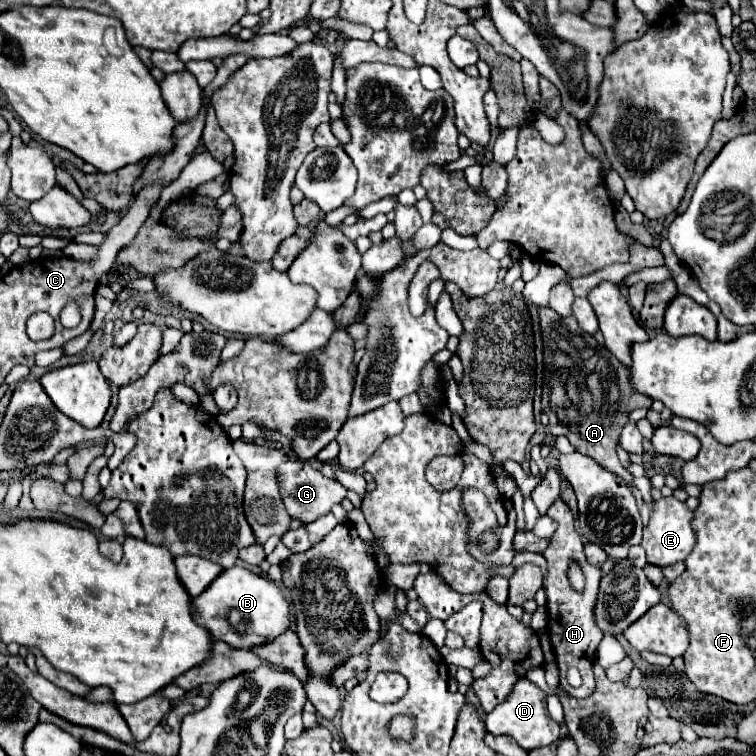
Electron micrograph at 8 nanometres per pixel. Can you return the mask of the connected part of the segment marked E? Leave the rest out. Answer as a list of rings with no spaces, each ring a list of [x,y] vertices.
[[[660,498],[656,502],[656,510],[650,516],[648,526],[644,528],[644,536],[642,536],[642,546],[646,550],[648,562],[656,564],[660,568],[674,564],[674,562],[684,562],[686,556],[692,552],[694,544],[696,544],[696,536],[690,528],[690,518],[692,512],[686,508],[684,502],[678,502],[676,498]]]

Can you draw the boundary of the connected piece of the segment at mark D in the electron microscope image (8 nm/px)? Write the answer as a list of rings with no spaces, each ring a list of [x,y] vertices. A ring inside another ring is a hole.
[[[520,678],[514,684],[512,694],[504,702],[500,702],[500,706],[496,706],[496,710],[492,710],[492,714],[488,714],[484,718],[488,732],[512,736],[524,750],[534,750],[534,748],[558,742],[560,740],[560,726],[550,718],[548,708],[546,708],[546,698],[548,696],[544,690],[540,690],[528,678]]]

